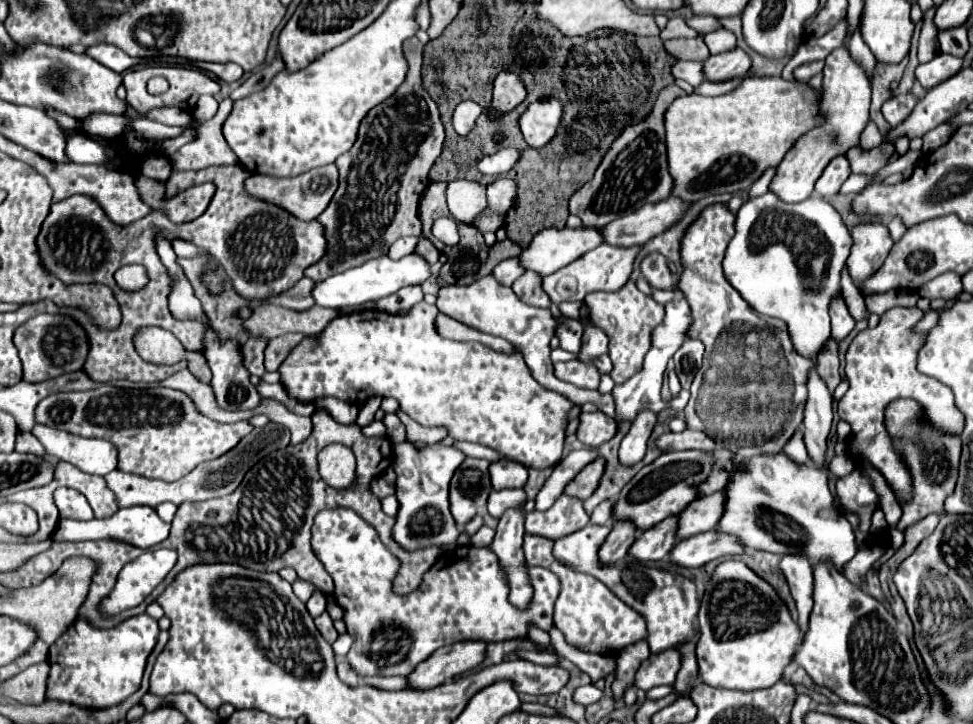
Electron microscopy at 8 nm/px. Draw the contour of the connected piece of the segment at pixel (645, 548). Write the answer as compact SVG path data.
M677 515L663 519L655 527L643 531L629 549L629 555L639 561L659 561L671 553L677 543Z

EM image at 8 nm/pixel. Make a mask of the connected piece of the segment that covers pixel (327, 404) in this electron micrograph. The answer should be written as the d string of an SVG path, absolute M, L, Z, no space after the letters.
M321 397L321 399L315 399L313 401L315 407L321 407L321 409L327 409L339 423L355 423L357 421L357 407L353 403L347 403L347 401L341 401L341 399L335 399L335 397Z

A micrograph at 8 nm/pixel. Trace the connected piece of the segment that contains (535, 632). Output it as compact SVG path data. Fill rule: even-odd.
M531 627L531 629L529 629L529 637L531 637L537 645L545 647L545 651L553 651L553 645L551 645L551 639L549 639L549 633L547 633L547 631L541 631L541 629Z

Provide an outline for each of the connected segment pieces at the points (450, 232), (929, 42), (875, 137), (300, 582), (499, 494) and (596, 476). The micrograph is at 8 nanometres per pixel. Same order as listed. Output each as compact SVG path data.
M451 217L438 218L432 227L432 234L446 246L456 246L460 236L457 222Z
M931 7L929 11L923 13L923 29L921 29L921 37L919 37L919 63L927 63L939 53L937 27L933 23L933 15L935 15L935 7Z
M869 121L869 125L863 129L863 133L861 133L861 141L859 141L859 143L867 143L869 149L879 147L879 143L881 143L881 133L877 131L877 125L875 125L873 121Z
M295 579L293 581L293 593L303 601L303 603L307 603L309 601L309 597L313 595L313 593L317 593L319 589L311 583L311 581L305 581L305 579Z
M499 489L489 495L487 509L493 517L501 517L505 509L509 507L521 507L519 503L525 503L525 491L523 489Z
M597 457L595 461L591 461L589 465L585 465L585 469L581 469L581 471L569 481L569 485L565 487L563 493L567 493L569 497L577 497L577 499L585 501L585 499L591 497L593 491L597 489L599 479L601 479L601 475L603 475L603 469L605 469L605 459Z

